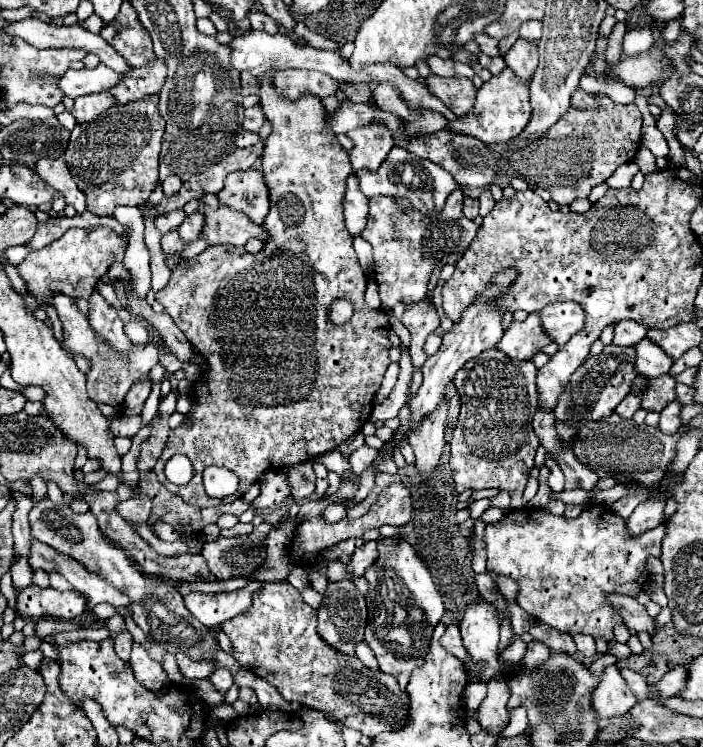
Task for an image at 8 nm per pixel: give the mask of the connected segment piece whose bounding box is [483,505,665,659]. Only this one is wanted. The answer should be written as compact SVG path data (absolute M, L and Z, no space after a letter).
M601 505L585 507L577 519L555 517L547 509L523 507L509 511L503 519L499 519L499 523L489 523L485 527L483 543L487 551L487 571L495 575L507 575L519 585L515 601L535 621L547 623L557 631L589 633L595 639L605 637L609 641L609 651L617 659L627 659L631 655L631 649L617 647L617 641L613 637L613 627L615 623L621 623L621 617L603 601L603 597L609 593L623 593L637 597L637 593L643 589L649 577L645 561L647 557L661 555L663 535L665 535L665 525L661 523L659 527L649 529L639 537L631 537L627 533L625 521L617 517L609 507Z

